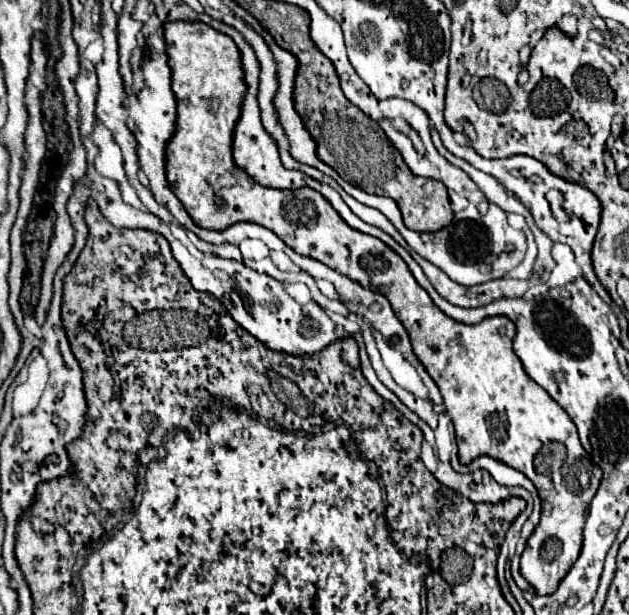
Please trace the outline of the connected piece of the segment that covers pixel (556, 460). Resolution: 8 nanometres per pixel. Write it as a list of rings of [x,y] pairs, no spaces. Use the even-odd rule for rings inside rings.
[[[166,21],[162,29],[166,37],[166,53],[170,57],[172,89],[178,101],[178,125],[174,127],[174,137],[170,137],[170,141],[166,143],[166,179],[172,193],[182,201],[192,221],[204,229],[222,231],[240,221],[258,223],[274,231],[296,253],[312,257],[328,265],[330,269],[360,283],[364,289],[372,287],[374,291],[382,293],[390,301],[396,317],[408,331],[414,355],[420,359],[420,363],[424,365],[424,369],[428,371],[428,375],[434,379],[434,383],[438,385],[442,393],[446,413],[452,419],[452,425],[456,431],[460,463],[462,465],[470,463],[472,459],[486,453],[522,471],[536,485],[538,495],[542,499],[542,517],[534,533],[526,541],[520,571],[524,579],[536,589],[538,595],[554,593],[558,583],[564,579],[564,575],[570,571],[570,567],[580,555],[584,521],[588,517],[590,501],[598,491],[602,469],[594,465],[590,455],[582,449],[576,425],[570,419],[570,415],[524,371],[522,361],[512,351],[512,339],[516,335],[514,323],[504,315],[486,317],[484,321],[476,325],[466,325],[466,323],[458,323],[450,319],[432,303],[430,295],[416,283],[416,279],[412,277],[410,269],[406,267],[406,263],[400,259],[398,253],[394,253],[380,239],[352,229],[318,191],[310,187],[300,187],[294,191],[280,191],[280,189],[268,189],[268,187],[258,185],[256,181],[250,181],[250,177],[242,169],[238,169],[232,159],[232,133],[240,117],[240,103],[246,91],[244,73],[240,67],[240,53],[234,41],[228,35],[218,33],[216,29],[204,25],[202,21],[192,21],[192,23]],[[224,175],[228,177],[232,175],[232,177],[220,183],[218,179]],[[238,183],[254,183],[254,185],[250,189],[244,189]]]

